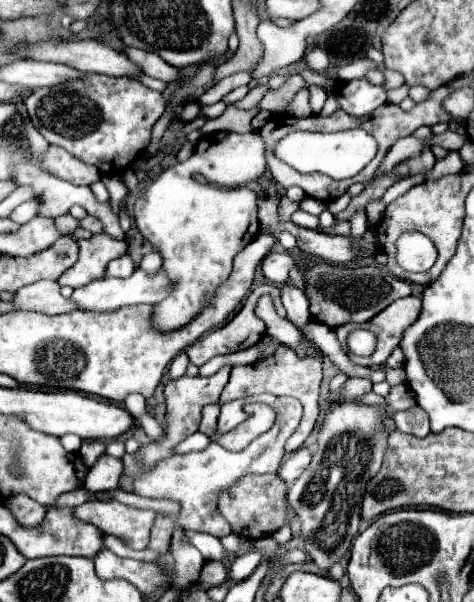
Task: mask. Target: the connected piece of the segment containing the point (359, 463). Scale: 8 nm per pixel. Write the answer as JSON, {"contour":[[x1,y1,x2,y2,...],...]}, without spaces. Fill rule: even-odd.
{"contour":[[407,385,391,387,385,403,387,407,383,409,365,403,335,401,325,413,323,425,317,433,317,451,311,465,287,491,287,505,295,511,301,523,305,551,325,573,331,565,341,561,359,531,365,487,379,473,387,451,387,437,397,429,391,415,415,405,413,391]]}

